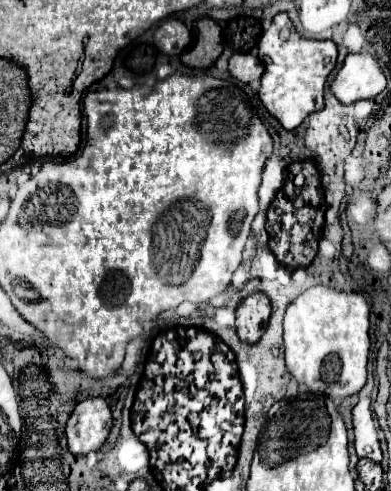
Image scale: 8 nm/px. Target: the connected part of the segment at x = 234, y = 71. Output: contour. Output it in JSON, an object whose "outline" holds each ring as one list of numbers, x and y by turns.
{"outline":[[235,52,229,58,229,74,247,84,261,78,263,64,255,52]]}

